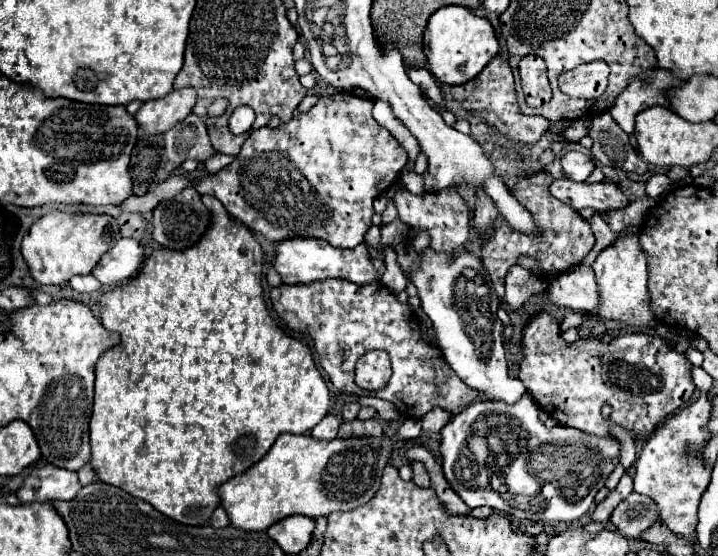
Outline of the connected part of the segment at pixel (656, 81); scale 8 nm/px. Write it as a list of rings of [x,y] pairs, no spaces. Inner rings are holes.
[[[661,67],[641,71],[639,75],[635,75],[635,79],[631,79],[627,89],[617,97],[609,113],[619,123],[619,127],[631,135],[635,115],[653,105],[671,105],[667,93],[675,87],[681,87],[681,83],[685,81],[687,79],[679,79],[673,71]]]

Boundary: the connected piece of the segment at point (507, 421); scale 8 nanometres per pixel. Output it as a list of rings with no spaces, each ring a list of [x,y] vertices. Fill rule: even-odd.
[[[523,395],[517,405],[484,400],[453,415],[441,429],[441,457],[445,479],[469,507],[487,505],[533,523],[567,523],[583,517],[593,505],[595,493],[619,463],[619,443],[563,425],[547,429],[539,419],[537,403],[531,395]],[[515,459],[517,469],[511,469]]]

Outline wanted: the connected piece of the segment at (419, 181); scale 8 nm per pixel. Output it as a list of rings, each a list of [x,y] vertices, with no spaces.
[[[407,164],[401,171],[399,181],[405,183],[405,187],[415,195],[422,195],[425,192],[423,175],[417,175],[414,169],[411,169]]]

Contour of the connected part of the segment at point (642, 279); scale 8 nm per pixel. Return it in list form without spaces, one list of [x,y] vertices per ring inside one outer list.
[[[623,229],[617,239],[605,247],[595,263],[593,263],[597,281],[599,281],[599,295],[601,295],[601,319],[617,319],[631,327],[655,327],[657,321],[653,313],[649,313],[647,301],[647,257],[639,247],[639,233]]]

